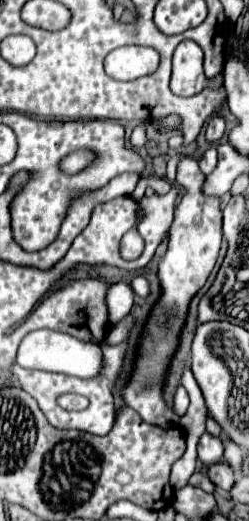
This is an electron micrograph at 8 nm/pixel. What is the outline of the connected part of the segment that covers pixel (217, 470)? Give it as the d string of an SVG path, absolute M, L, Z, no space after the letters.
M219 463L219 465L211 465L209 467L209 479L215 487L223 489L223 491L229 491L233 487L233 471L229 465L225 463Z

